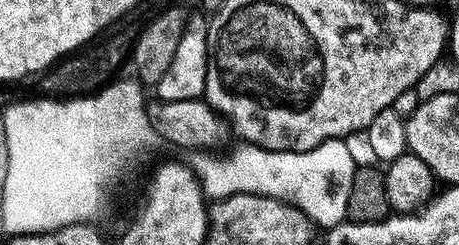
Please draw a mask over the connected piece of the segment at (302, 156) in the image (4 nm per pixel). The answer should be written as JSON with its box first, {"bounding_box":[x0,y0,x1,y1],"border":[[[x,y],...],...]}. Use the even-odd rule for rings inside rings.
{"bounding_box":[190,138,358,227],"border":[[[327,138],[318,148],[306,152],[289,150],[264,150],[261,146],[236,144],[229,154],[196,152],[192,155],[190,169],[200,182],[205,199],[226,199],[232,194],[261,194],[297,206],[319,227],[342,225],[348,218],[350,184],[354,184],[354,172],[358,161],[352,155],[347,141]]]}

